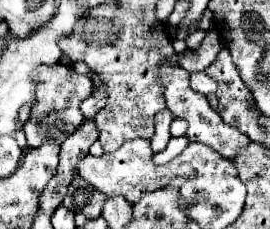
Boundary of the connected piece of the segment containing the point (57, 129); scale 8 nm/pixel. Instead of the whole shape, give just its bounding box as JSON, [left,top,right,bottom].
[24,64,92,148]

